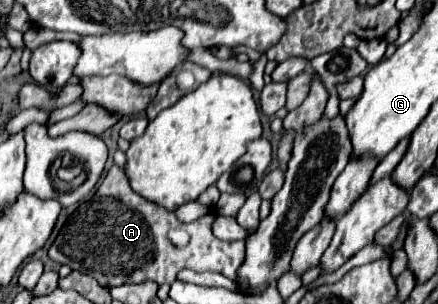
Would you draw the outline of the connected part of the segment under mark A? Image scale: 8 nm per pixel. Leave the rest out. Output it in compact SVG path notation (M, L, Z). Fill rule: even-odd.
M112 166L106 174L106 178L102 180L102 184L98 186L96 194L88 202L82 202L78 206L78 210L72 214L72 222L68 218L68 222L64 224L64 228L56 236L54 244L50 246L48 254L58 264L68 264L74 270L80 270L82 274L94 276L106 288L120 286L120 284L140 284L146 280L152 280L158 286L160 284L172 284L176 280L176 272L182 268L190 268L194 272L218 272L218 274L224 274L230 280L234 280L236 270L244 262L244 242L242 240L240 242L218 240L212 234L214 220L216 220L216 214L208 212L190 224L178 222L170 210L160 210L160 206L156 206L154 202L140 198L130 188L130 182L128 182L128 176L124 174L124 170L120 170L118 166ZM170 228L186 230L190 234L190 242L186 246L172 244L172 240L168 238Z

